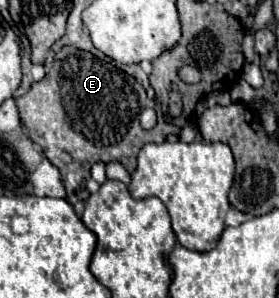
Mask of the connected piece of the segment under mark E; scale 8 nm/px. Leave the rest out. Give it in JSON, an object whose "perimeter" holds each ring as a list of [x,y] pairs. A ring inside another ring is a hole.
{"perimeter":[[[70,45],[56,53],[48,75],[42,81],[32,83],[30,91],[16,99],[16,105],[30,139],[36,141],[50,163],[60,169],[68,195],[86,187],[90,167],[98,161],[120,161],[132,173],[142,145],[162,143],[166,135],[174,131],[174,125],[164,121],[162,111],[158,111],[158,125],[154,131],[142,129],[140,113],[148,107],[144,87],[134,77],[118,71],[114,61],[102,61],[92,53]]]}

